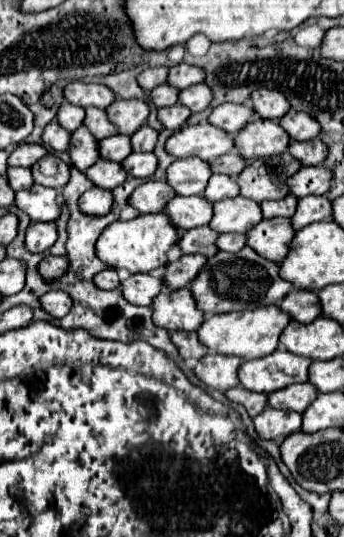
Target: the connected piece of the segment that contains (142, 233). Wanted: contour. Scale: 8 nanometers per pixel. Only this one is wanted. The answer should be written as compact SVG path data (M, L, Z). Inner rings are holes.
M166 213L156 215L140 215L132 221L116 221L106 231L102 231L102 239L98 239L98 257L114 269L128 269L130 273L148 273L156 267L164 267L168 263L168 249L180 241L180 233L176 225L170 221Z

